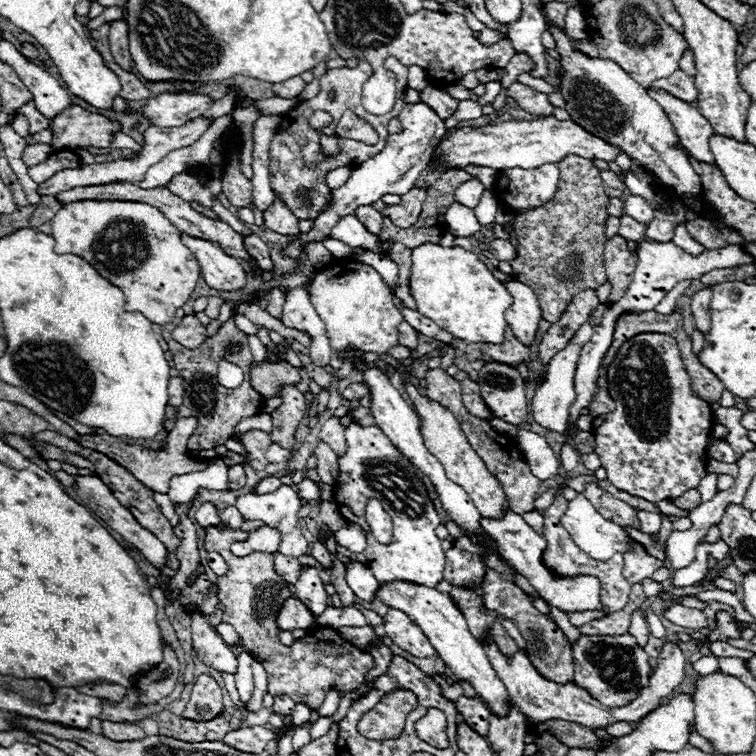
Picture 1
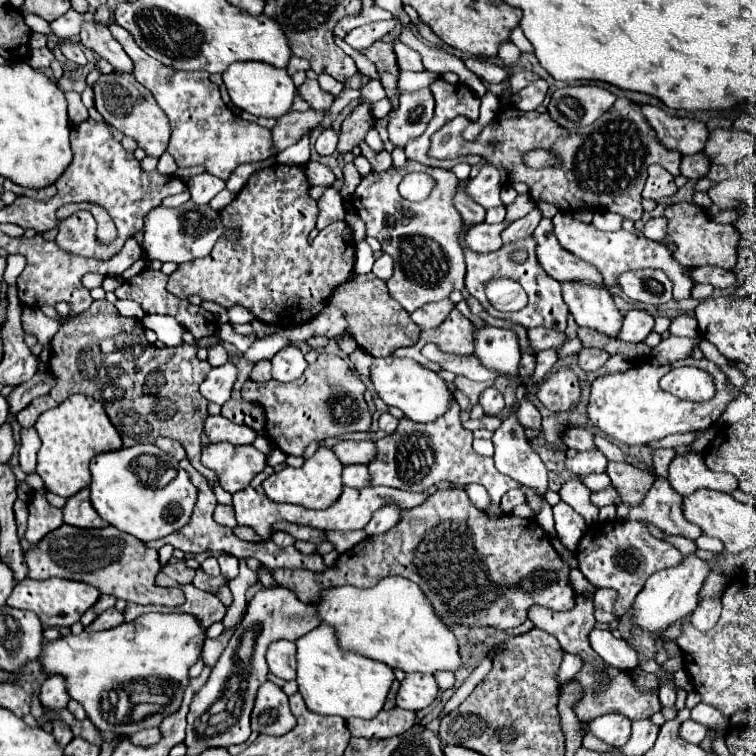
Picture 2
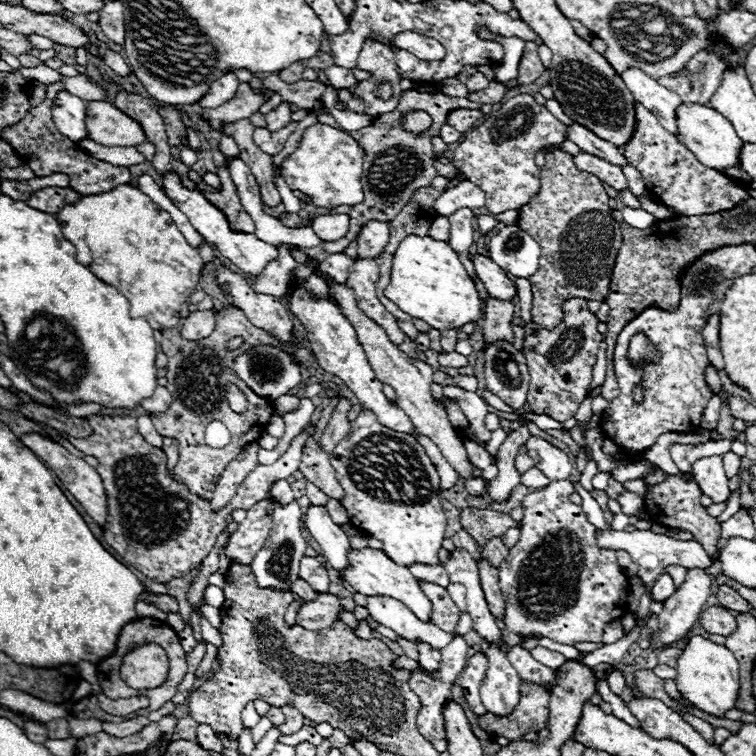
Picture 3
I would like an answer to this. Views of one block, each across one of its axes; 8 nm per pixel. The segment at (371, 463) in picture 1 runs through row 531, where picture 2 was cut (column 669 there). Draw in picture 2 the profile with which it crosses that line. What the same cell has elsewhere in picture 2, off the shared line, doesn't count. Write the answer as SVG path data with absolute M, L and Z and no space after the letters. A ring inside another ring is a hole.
M642 358L632 368L628 368L626 372L610 372L610 374L598 376L592 382L590 402L588 402L588 408L586 408L590 424L598 432L602 432L608 438L612 438L620 444L626 444L626 446L650 444L650 442L662 440L670 434L696 432L696 430L704 430L704 428L712 426L720 418L720 414L724 412L726 404L730 402L724 372L714 362L710 362L706 358L702 358L702 360L684 358L684 360L678 360L676 364L654 366L654 364L650 364L648 358ZM676 364L678 366L698 366L698 368L708 370L716 380L714 382L716 384L716 396L708 402L686 402L686 400L680 400L680 398L664 392L658 386L658 382Z

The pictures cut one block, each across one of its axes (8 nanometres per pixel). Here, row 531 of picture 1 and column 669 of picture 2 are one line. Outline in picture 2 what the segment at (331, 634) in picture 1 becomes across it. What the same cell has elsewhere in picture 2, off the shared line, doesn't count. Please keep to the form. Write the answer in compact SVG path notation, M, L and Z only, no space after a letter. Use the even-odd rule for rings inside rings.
M680 202L668 206L664 212L668 219L668 240L676 244L674 258L686 268L720 266L732 270L738 260L740 232L730 224L716 224L706 212L693 202Z

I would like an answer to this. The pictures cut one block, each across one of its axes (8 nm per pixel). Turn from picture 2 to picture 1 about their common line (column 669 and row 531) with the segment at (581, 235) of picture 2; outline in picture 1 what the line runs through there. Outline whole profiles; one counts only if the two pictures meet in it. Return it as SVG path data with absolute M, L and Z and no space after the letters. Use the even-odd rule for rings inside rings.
M260 526L256 530L248 532L246 542L240 542L240 544L232 546L230 550L236 556L246 556L246 554L252 554L252 552L270 552L270 554L274 554L276 548L278 548L278 534L274 532L274 528Z

